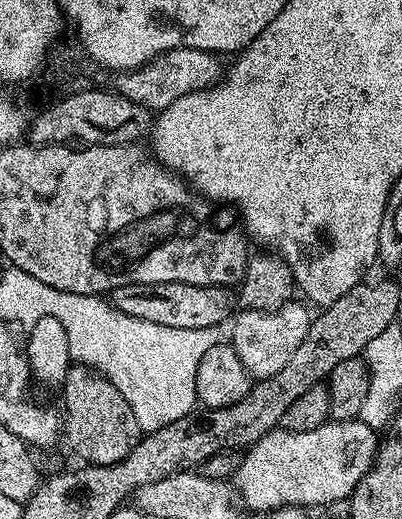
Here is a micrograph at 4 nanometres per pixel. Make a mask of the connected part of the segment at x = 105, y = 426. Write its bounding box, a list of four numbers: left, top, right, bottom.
[60,363,144,465]

